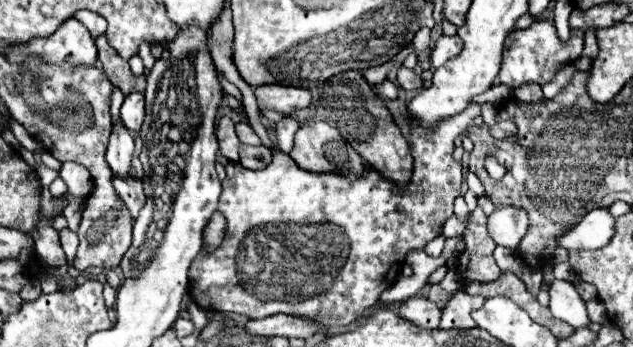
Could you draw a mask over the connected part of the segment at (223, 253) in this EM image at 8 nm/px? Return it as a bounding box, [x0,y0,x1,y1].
[189,104,481,328]

